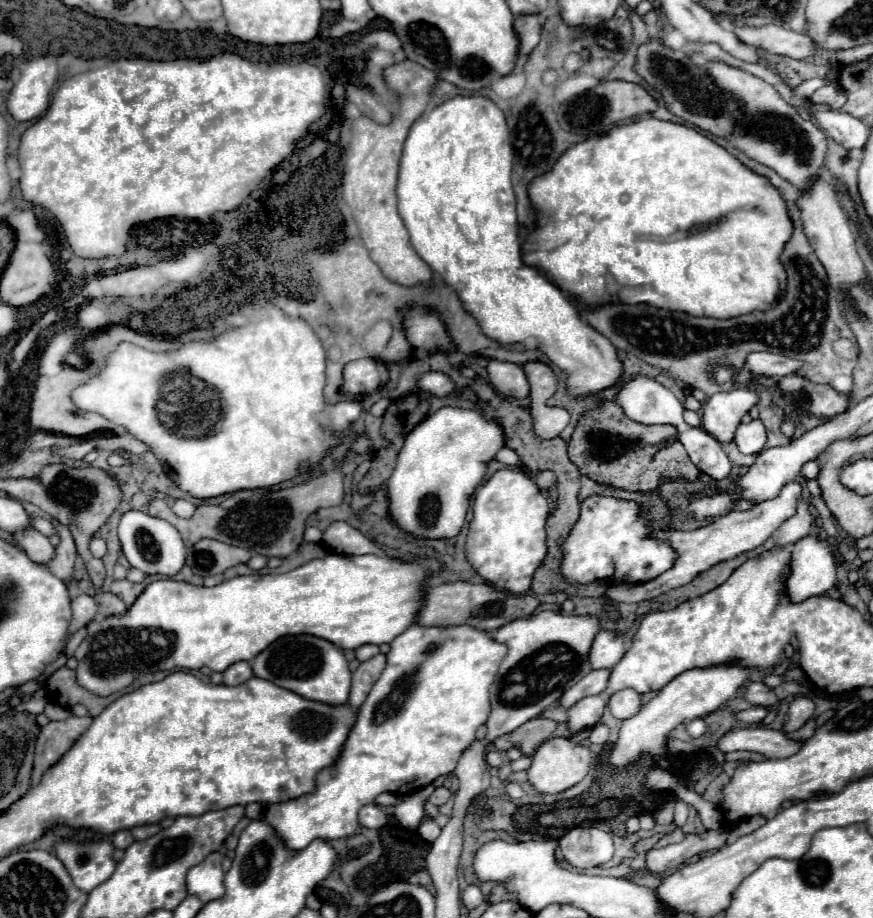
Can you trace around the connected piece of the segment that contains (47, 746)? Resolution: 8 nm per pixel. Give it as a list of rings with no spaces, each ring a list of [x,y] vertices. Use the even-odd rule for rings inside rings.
[[[68,716],[60,722],[48,722],[42,726],[40,736],[36,740],[36,754],[34,754],[34,772],[32,784],[36,784],[44,770],[48,770],[72,744],[74,740],[90,726],[92,718],[84,716]]]

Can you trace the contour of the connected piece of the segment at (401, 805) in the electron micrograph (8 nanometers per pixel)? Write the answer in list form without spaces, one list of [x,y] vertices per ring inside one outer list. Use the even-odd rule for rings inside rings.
[[[430,784],[408,796],[402,796],[400,802],[394,806],[394,816],[398,818],[398,822],[406,828],[416,828],[424,816],[424,804],[432,792],[434,792],[434,786]]]

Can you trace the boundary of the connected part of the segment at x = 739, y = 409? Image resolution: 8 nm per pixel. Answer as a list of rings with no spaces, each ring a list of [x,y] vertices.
[[[748,386],[714,394],[704,404],[704,414],[702,414],[704,430],[722,444],[732,442],[736,428],[742,422],[742,416],[748,414],[748,410],[756,402],[758,402],[758,392]]]

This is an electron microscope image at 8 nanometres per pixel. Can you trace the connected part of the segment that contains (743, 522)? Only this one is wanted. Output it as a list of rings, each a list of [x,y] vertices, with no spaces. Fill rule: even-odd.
[[[790,482],[790,484],[786,484],[782,488],[780,496],[776,496],[774,500],[754,504],[750,510],[732,510],[732,512],[724,514],[720,520],[716,520],[710,526],[704,526],[704,528],[698,528],[698,530],[692,530],[692,532],[656,532],[656,536],[668,538],[670,544],[678,550],[680,556],[678,556],[676,564],[668,572],[660,574],[656,580],[636,584],[636,586],[630,586],[630,584],[610,586],[606,590],[606,596],[616,600],[616,602],[642,602],[642,600],[660,596],[660,594],[664,594],[668,590],[690,584],[700,572],[712,568],[714,564],[730,560],[730,558],[734,558],[734,556],[738,556],[742,552],[754,550],[764,540],[768,540],[772,536],[772,532],[778,530],[778,526],[796,512],[796,504],[798,504],[800,494],[802,494],[802,486],[798,482]]]

